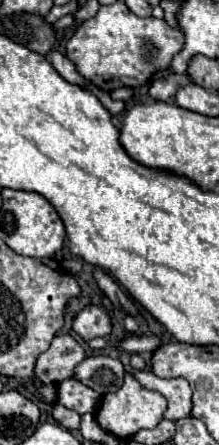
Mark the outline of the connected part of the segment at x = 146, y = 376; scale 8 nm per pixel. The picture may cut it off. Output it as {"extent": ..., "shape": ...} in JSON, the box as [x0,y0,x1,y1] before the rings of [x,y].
{"extent":[134,369,192,421],"shape":[[[148,369],[134,371],[134,377],[146,389],[158,391],[166,397],[166,401],[168,401],[166,419],[176,421],[176,419],[192,417],[192,389],[190,389],[186,379],[182,379],[182,377],[178,377],[178,379],[160,379]]]}

